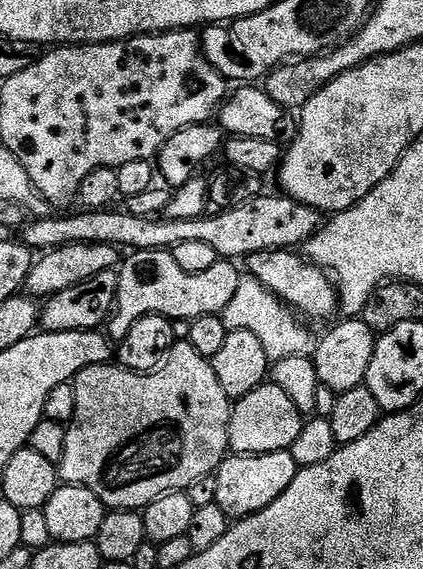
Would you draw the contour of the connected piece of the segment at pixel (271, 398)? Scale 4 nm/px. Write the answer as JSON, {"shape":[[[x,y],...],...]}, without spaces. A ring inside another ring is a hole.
{"shape":[[[271,381],[262,383],[259,389],[236,400],[229,412],[229,450],[235,455],[262,455],[276,451],[288,451],[299,437],[303,416],[295,404]]]}

